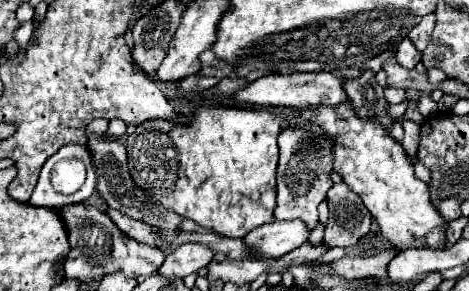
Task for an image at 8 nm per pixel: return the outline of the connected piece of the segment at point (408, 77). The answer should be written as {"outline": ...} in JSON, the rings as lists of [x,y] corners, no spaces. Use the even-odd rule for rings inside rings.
{"outline":[[[395,60],[385,62],[383,70],[387,72],[387,86],[415,88],[415,90],[421,90],[421,92],[431,92],[429,88],[433,84],[427,80],[427,74],[419,74],[417,70],[407,70],[407,68],[395,64]]]}

